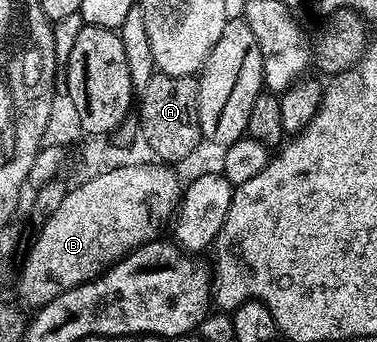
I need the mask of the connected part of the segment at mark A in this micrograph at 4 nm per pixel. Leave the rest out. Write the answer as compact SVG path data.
M156 73L155 76L151 78L149 81L149 85L145 85L141 89L141 94L143 95L140 97L138 96L137 99L137 107L139 103L139 119L137 118L137 127L138 130L141 132L141 139L143 135L143 139L145 142L148 143L149 146L155 150L154 158L159 161L166 161L168 164L175 165L178 164L178 161L181 157L185 157L185 153L189 153L193 150L196 145L201 142L201 136L199 134L199 114L197 113L197 93L199 92L199 80L198 78L189 76L189 75L165 75L162 73Z

